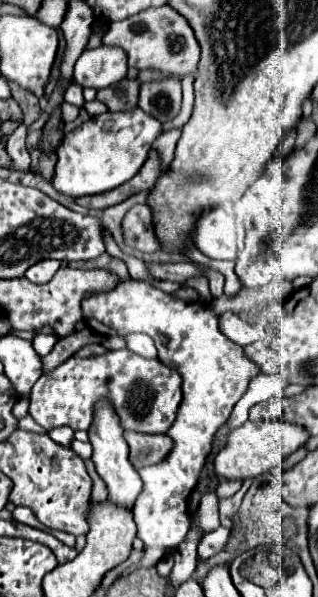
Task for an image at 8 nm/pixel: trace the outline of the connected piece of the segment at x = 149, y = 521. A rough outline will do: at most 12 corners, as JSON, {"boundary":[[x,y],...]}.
{"boundary":[[126,279],[82,301],[94,331],[146,333],[182,377],[172,453],[136,469],[142,559],[190,529],[218,427],[260,373],[206,303]]}

